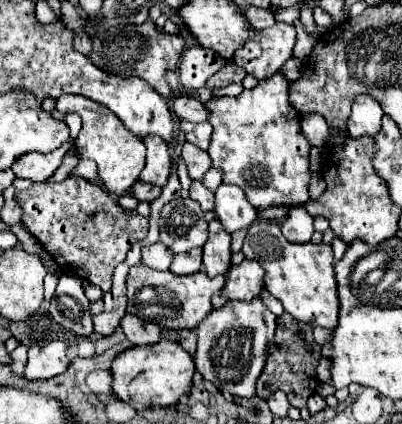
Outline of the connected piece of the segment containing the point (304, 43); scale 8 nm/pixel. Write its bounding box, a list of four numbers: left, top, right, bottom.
[294,21,314,59]

